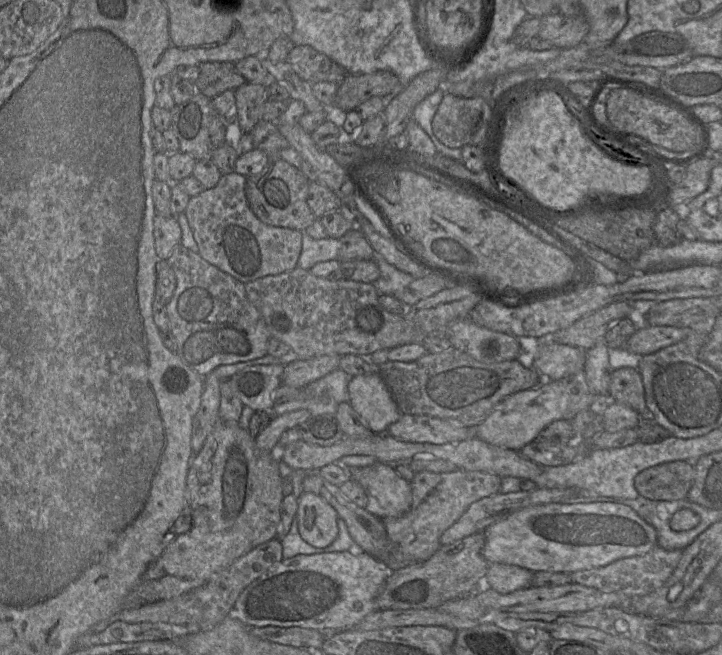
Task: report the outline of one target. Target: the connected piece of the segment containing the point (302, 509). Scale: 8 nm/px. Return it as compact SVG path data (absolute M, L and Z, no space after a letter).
M302 493L295 516L301 538L313 547L327 547L338 536L337 511L316 494Z

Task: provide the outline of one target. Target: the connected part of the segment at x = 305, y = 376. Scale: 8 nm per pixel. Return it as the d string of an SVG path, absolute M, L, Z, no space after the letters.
M322 355L308 359L292 358L284 366L282 384L303 388L339 368L339 355Z

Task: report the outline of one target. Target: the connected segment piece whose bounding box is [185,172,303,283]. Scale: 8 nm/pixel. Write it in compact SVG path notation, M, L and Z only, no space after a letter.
M236 172L221 175L216 186L191 197L185 209L198 254L242 283L296 268L303 235L302 231L269 226L260 221L247 202L246 178Z

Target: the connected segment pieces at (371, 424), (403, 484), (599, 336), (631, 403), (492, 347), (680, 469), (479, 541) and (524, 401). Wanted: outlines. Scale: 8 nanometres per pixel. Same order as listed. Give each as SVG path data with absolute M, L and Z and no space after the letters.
M378 372L352 377L348 384L348 392L349 404L375 434L386 433L388 427L402 415Z
M377 461L373 465L350 469L351 477L365 490L367 509L384 519L405 514L412 504L410 482L397 474L393 464Z
M613 302L555 333L553 340L587 351L603 340L605 333L613 324L628 317L629 312L631 312L630 302Z
M620 368L614 370L610 377L610 401L627 405L641 416L647 416L644 387L637 369Z
M468 318L448 325L447 337L454 349L483 363L514 360L520 352L516 337L479 326Z
M673 461L649 467L637 474L634 486L641 496L650 500L687 499L695 477L694 463Z
M478 532L441 547L426 561L414 562L391 571L376 599L376 610L433 609L442 603L468 595L484 583L489 563L482 555L484 532Z
M544 381L541 385L520 391L505 398L483 421L476 426L476 437L489 444L519 452L534 441L541 431L554 421L569 419L568 395L561 381Z

